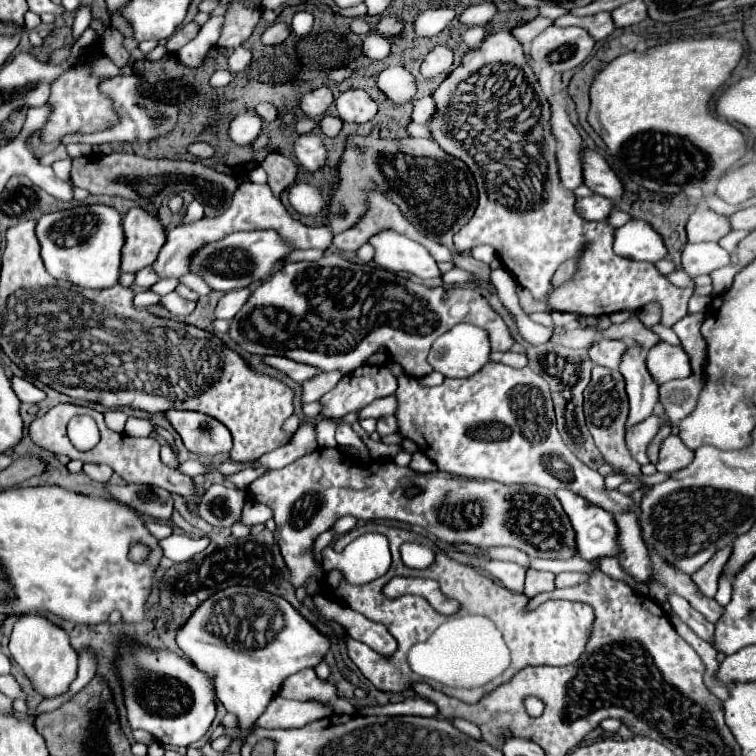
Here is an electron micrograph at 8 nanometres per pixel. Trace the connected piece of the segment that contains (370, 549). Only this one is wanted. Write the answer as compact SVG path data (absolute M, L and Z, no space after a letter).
M363 534L357 540L353 540L341 554L333 552L333 546L327 546L323 550L323 572L341 572L341 578L345 584L367 584L379 576L383 576L389 570L391 564L391 552L389 552L389 542L381 534Z

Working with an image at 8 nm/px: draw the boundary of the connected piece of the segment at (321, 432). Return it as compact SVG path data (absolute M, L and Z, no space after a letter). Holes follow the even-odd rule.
M324 419L324 423L317 426L317 440L322 448L336 448L334 434L338 425L334 420ZM324 442L324 443L323 443Z

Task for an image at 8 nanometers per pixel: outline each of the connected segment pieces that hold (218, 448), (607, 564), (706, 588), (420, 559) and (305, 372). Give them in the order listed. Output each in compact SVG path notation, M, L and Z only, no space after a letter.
M169 410L167 418L181 436L185 448L197 456L229 454L233 448L227 426L219 424L213 416L187 410Z
M603 558L599 564L601 564L601 570L603 570L605 574L609 574L611 578L615 578L615 580L625 580L630 587L633 587L633 584L635 584L635 580L633 580L629 574L623 572L623 568L617 564L615 558Z
M731 546L719 550L699 572L695 572L691 578L695 582L695 586L699 586L699 592L707 598L713 598L717 592L717 582L719 582L719 574L727 562L731 554Z
M407 542L401 546L401 558L403 558L405 566L409 566L409 568L427 568L433 562L435 554L427 546Z
M263 356L263 362L271 368L277 368L279 372L283 372L285 376L289 376L291 380L295 380L297 384L303 384L305 380L311 380L315 376L321 374L319 368L309 366L309 364L299 364L295 360L283 358L283 356Z

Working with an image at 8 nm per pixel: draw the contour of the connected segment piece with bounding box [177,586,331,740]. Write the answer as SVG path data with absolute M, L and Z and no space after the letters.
M231 586L205 600L193 612L187 624L177 632L177 644L203 674L211 676L217 700L229 714L237 716L237 738L241 740L251 732L255 718L265 711L269 700L278 695L281 682L287 676L303 668L315 668L325 658L331 648L331 638L323 636L281 596L271 596L269 592L259 592L257 588Z

